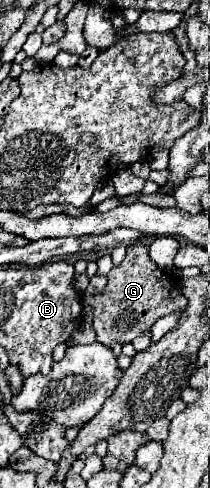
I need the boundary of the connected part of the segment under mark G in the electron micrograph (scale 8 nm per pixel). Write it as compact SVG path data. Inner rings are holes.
M131 242L127 246L125 260L107 274L107 288L101 296L85 300L93 308L93 328L97 332L97 342L109 346L113 342L127 344L137 336L145 334L157 318L171 312L183 312L187 308L187 298L181 292L177 280L171 274L163 272L147 254L147 246Z

